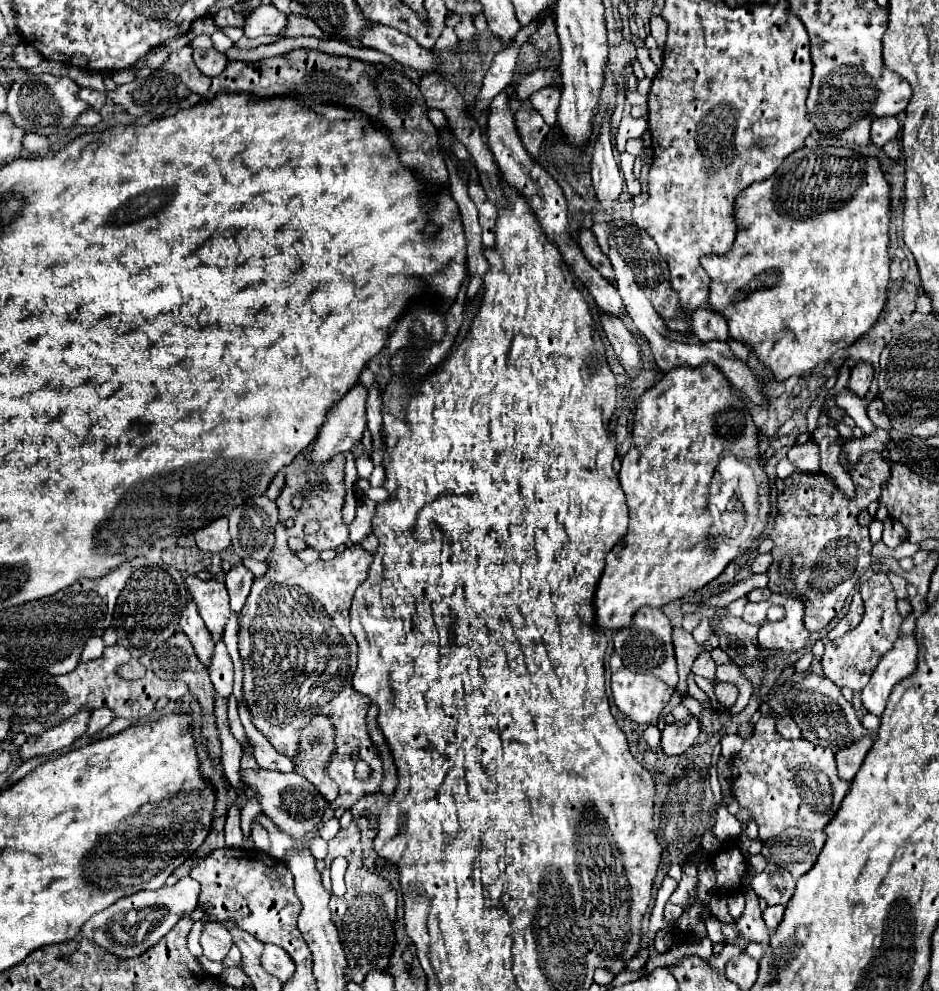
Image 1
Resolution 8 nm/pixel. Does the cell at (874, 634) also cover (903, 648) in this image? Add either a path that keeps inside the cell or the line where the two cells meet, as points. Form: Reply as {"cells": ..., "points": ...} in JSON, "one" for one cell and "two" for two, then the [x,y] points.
{"cells":"two","points":[[862,692],[862,689],[870,682],[878,661],[892,649],[896,639],[899,638]]}

